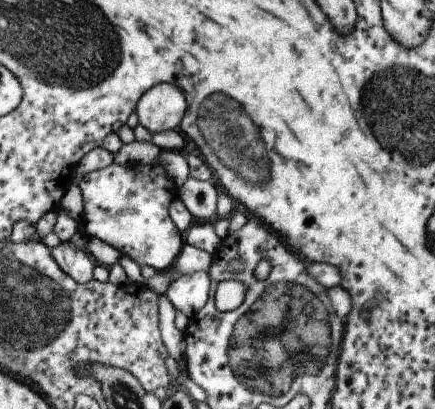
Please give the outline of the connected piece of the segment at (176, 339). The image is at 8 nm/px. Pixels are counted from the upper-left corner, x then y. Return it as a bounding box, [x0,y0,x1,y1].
[159,293,185,361]

